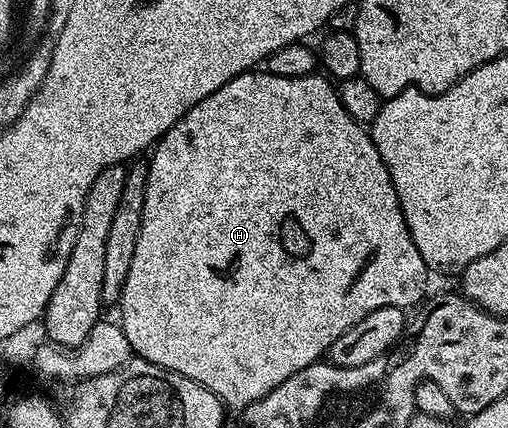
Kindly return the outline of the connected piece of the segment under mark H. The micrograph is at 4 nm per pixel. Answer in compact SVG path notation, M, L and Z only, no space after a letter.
M252 69L241 73L237 77L233 77L233 81L221 85L221 89L217 89L217 93L209 93L209 97L205 97L205 101L193 105L193 109L189 109L189 113L185 113L185 117L178 119L163 134L162 139L155 144L153 154L155 156L147 163L145 209L141 217L141 233L135 242L133 261L129 261L129 277L125 277L123 291L117 300L120 315L118 318L121 320L125 337L129 337L132 352L138 358L149 361L153 365L161 365L173 373L181 373L181 377L189 377L193 381L197 381L202 387L213 392L228 408L242 409L247 407L253 401L257 401L273 389L277 389L277 385L281 385L281 381L289 381L289 377L293 377L293 373L301 373L301 369L320 362L330 352L333 341L337 341L337 337L341 337L341 333L345 333L345 329L357 325L357 321L361 321L361 317L369 317L369 313L373 313L373 309L381 309L382 307L410 309L414 303L424 301L426 296L425 277L428 266L421 257L421 253L417 253L417 245L413 245L413 237L405 225L405 217L401 213L401 205L397 201L397 193L387 172L387 166L381 161L381 153L377 153L375 142L372 141L368 128L362 123L353 121L353 117L349 117L349 113L345 113L345 105L341 105L336 84L330 78L319 73L302 75L301 77L285 77L284 75L273 75L266 69Z

